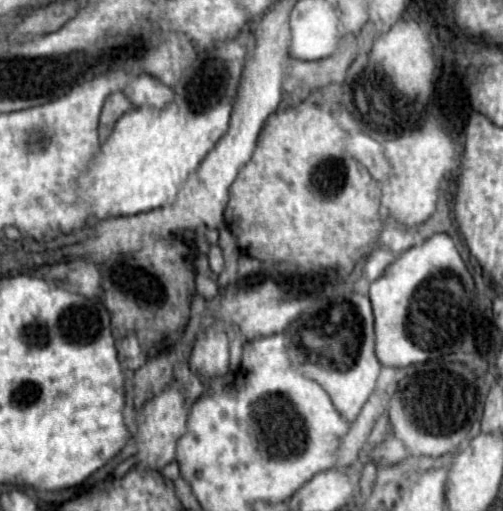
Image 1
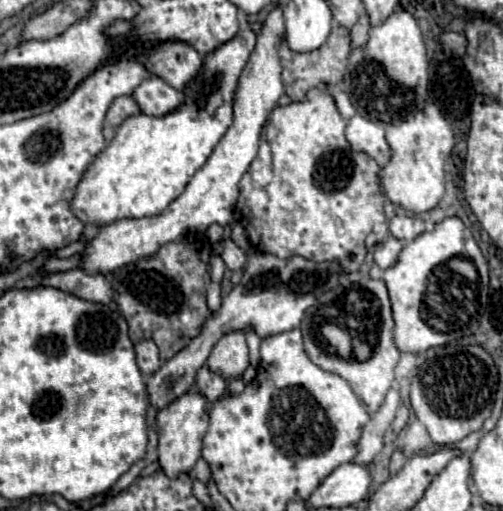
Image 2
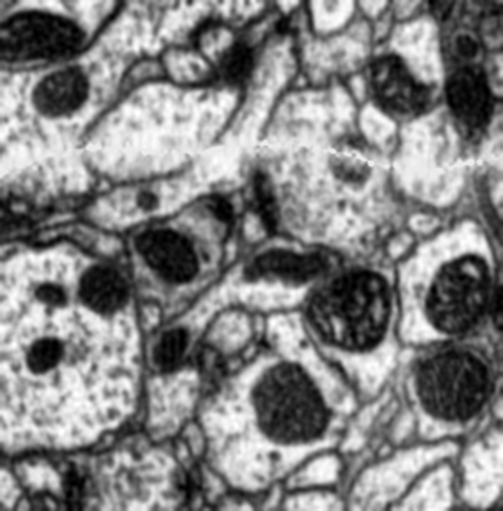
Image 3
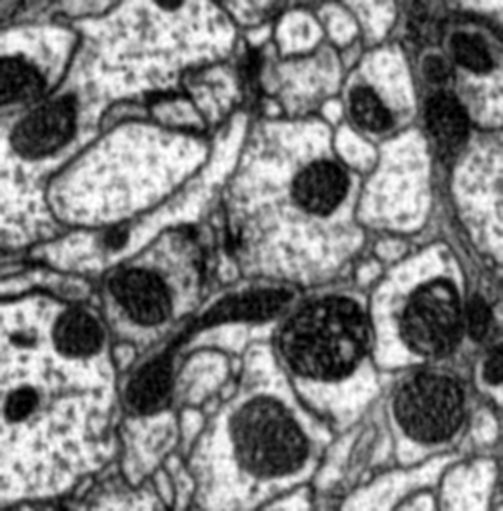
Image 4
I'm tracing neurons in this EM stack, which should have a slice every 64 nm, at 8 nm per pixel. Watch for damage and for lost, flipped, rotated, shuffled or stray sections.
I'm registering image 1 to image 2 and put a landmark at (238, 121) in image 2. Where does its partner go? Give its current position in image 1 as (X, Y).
(233, 126)

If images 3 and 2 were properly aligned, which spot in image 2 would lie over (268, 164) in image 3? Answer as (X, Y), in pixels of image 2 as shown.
(244, 193)

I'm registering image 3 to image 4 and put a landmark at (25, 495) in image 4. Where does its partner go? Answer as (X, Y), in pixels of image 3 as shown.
(41, 450)

